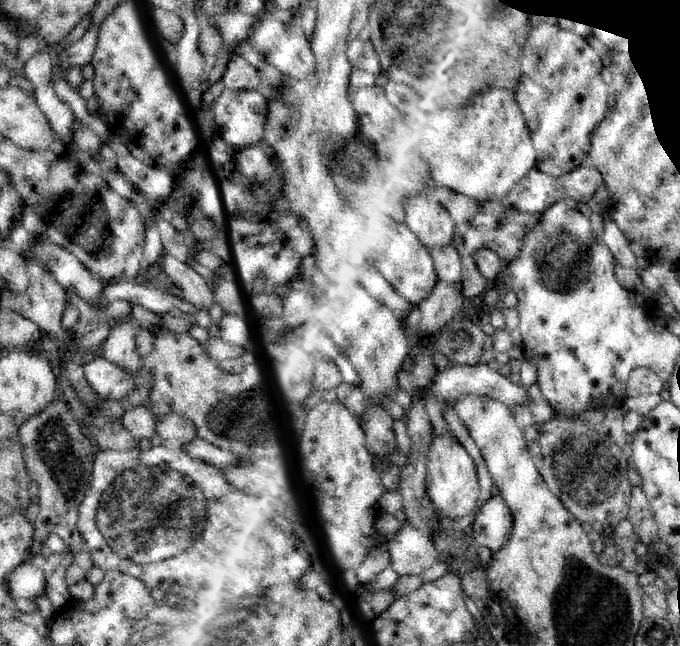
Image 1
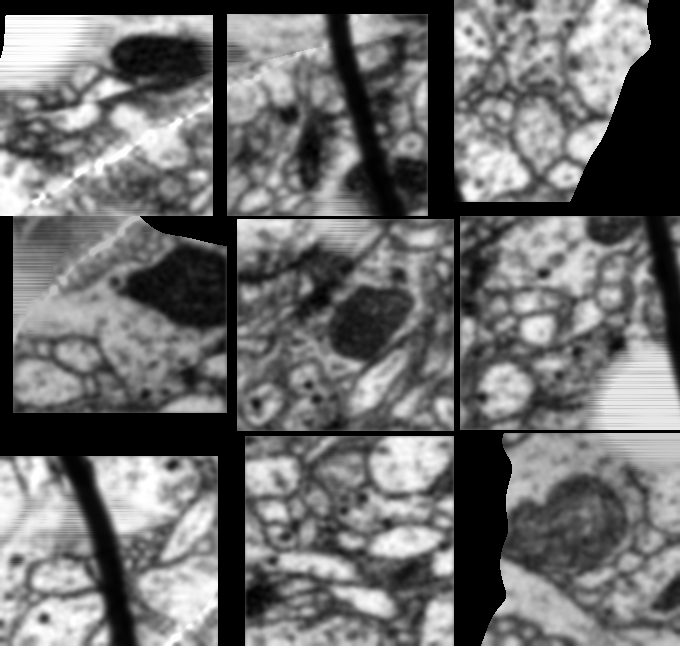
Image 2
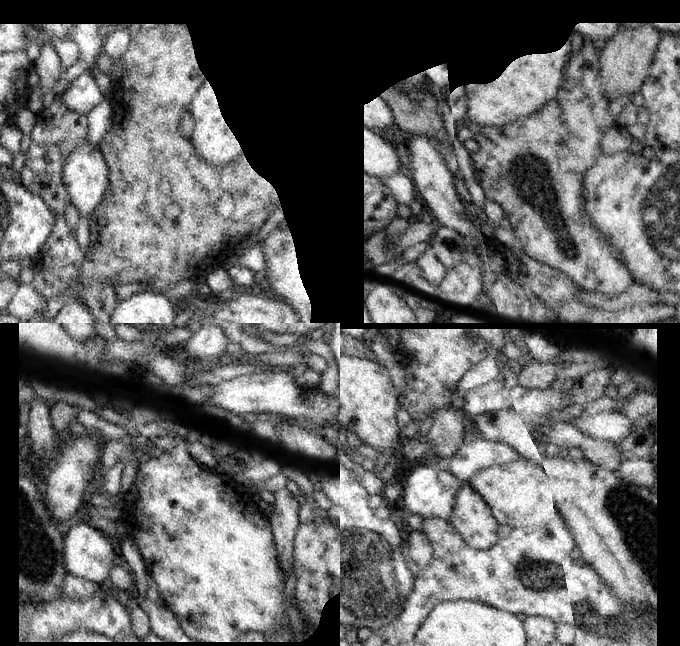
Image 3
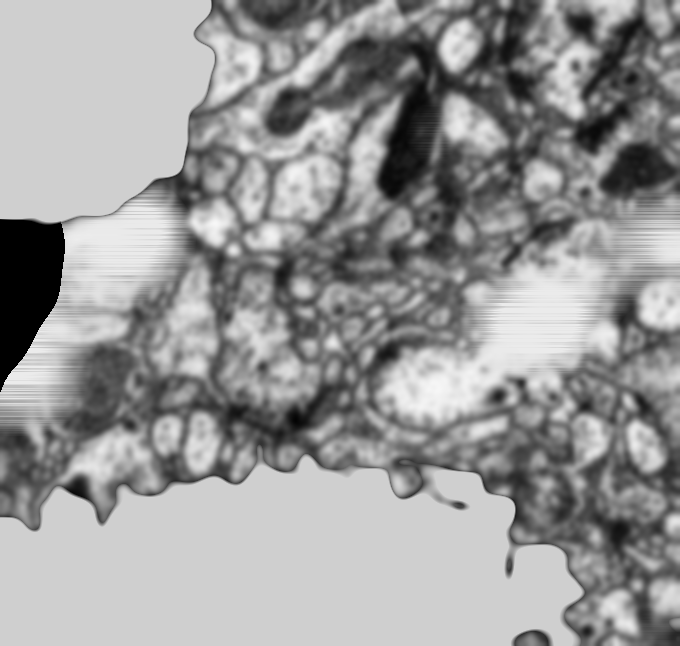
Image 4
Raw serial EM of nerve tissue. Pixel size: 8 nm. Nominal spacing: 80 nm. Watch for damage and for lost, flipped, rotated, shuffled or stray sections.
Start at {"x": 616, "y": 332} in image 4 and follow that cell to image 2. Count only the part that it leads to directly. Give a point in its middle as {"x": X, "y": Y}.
{"x": 540, "y": 331}

